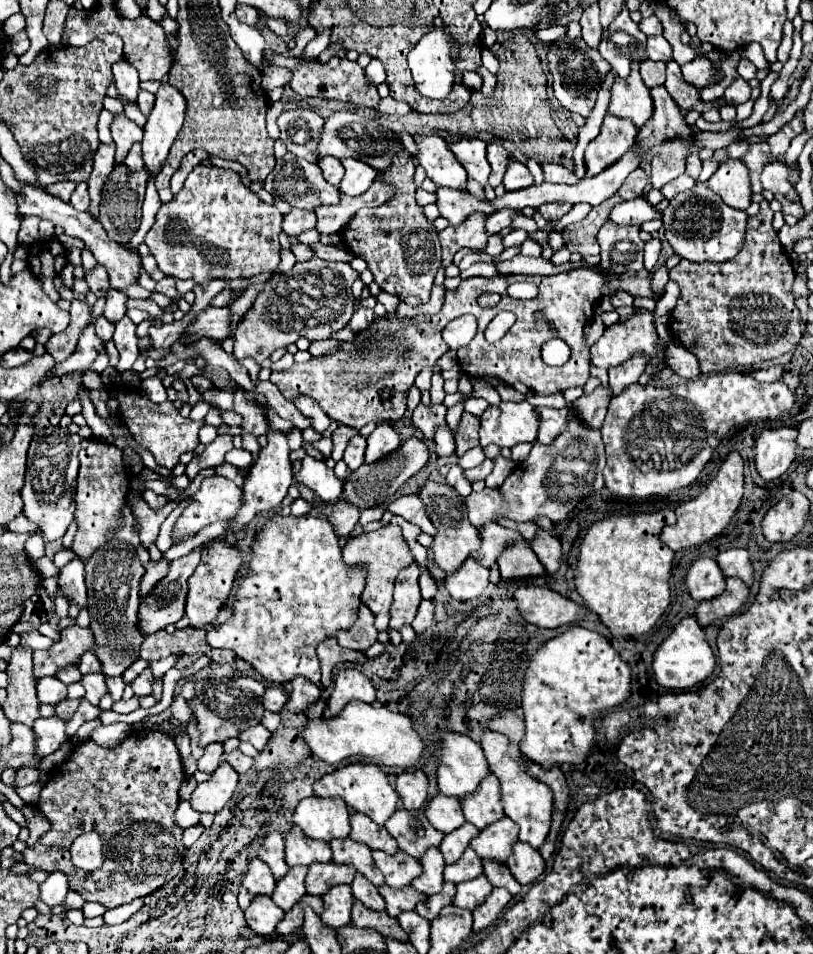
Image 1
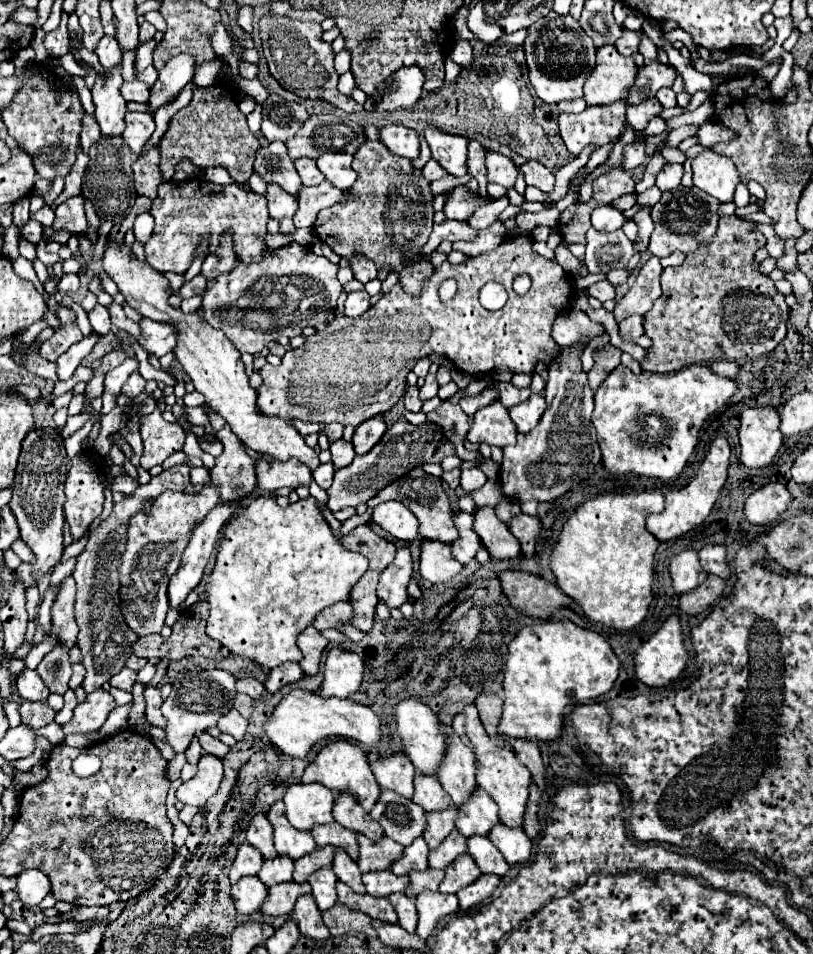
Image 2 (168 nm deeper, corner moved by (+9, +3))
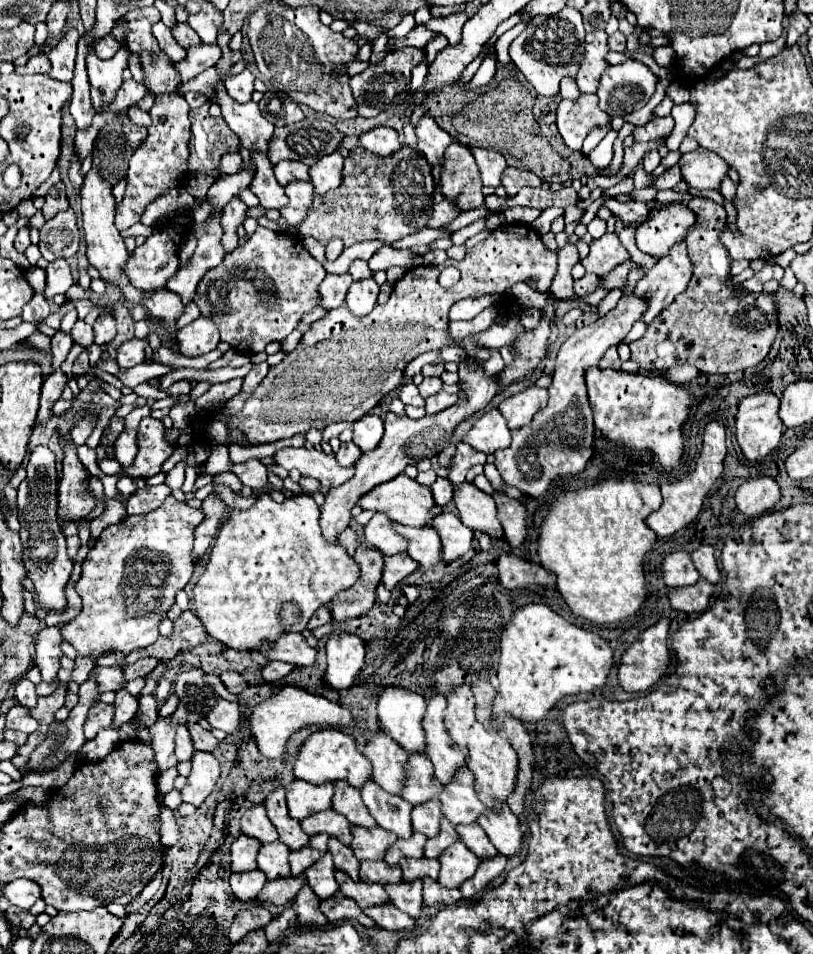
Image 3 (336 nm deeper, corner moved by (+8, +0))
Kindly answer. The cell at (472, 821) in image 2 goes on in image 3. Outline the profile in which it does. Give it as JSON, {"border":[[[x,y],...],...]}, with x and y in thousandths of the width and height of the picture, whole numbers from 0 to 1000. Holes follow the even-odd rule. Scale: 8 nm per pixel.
{"border":[[[565,804],[565,812],[560,812],[560,817],[545,825],[540,840],[545,854],[557,865],[584,863],[587,856],[597,850],[597,844],[589,840],[587,829],[582,827],[582,812],[574,804]]]}

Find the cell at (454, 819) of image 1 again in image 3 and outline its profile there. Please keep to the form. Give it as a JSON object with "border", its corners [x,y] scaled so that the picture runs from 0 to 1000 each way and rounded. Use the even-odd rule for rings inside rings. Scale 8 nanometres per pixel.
{"border":[[[503,791],[501,796],[501,821],[496,821],[496,838],[506,844],[523,842],[530,835],[540,835],[545,823],[535,817],[530,798],[525,791]]]}

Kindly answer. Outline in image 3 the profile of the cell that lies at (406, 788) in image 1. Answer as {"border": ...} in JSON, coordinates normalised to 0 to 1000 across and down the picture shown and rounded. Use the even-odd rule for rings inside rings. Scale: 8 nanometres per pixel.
{"border":[[[466,766],[451,775],[446,791],[459,802],[456,817],[474,829],[491,833],[498,819],[501,787],[496,787],[496,783],[491,783],[491,779],[486,779],[476,768]]]}

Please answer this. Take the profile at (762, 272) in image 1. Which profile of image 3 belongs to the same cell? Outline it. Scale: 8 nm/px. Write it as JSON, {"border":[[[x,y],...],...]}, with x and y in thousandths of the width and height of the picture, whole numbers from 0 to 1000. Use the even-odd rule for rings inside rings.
{"border":[[[852,206],[845,217],[855,221],[855,242],[845,244],[845,259],[850,274],[855,278],[852,290],[843,303],[820,324],[808,330],[793,351],[779,360],[776,376],[786,381],[791,391],[815,389],[828,383],[852,383],[862,391],[884,391],[894,393],[902,389],[914,389],[921,385],[934,383],[956,351],[956,324],[953,311],[936,307],[936,309],[911,309],[899,311],[902,303],[894,299],[899,269],[894,261],[884,253],[884,244],[892,238],[894,223],[889,215],[879,213],[870,206]]]}

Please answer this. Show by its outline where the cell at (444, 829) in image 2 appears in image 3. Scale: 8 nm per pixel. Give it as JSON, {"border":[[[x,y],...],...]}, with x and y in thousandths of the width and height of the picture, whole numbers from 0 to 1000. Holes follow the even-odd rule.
{"border":[[[528,838],[525,842],[510,844],[506,850],[508,871],[515,871],[525,877],[535,877],[542,863],[542,842],[540,838]]]}

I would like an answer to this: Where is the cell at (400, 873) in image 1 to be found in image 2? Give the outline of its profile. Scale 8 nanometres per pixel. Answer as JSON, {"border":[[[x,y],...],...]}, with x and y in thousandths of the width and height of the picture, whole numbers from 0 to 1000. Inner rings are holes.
{"border":[[[440,876],[443,885],[443,901],[440,908],[445,914],[470,914],[480,912],[482,906],[494,897],[497,887],[480,878],[470,878],[467,883],[455,883],[450,876]]]}

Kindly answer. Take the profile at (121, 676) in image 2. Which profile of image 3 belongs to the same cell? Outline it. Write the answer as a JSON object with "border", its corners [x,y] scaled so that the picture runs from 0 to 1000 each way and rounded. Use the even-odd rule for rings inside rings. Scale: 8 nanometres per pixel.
{"border":[[[141,697],[141,699],[119,699],[117,701],[117,714],[119,714],[122,726],[146,724],[154,718],[151,701],[146,697]]]}

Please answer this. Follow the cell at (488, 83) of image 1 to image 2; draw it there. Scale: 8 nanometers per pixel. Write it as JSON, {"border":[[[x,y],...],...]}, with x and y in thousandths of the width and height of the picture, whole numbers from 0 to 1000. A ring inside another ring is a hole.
{"border":[[[558,44],[551,59],[571,73],[581,71],[581,48],[578,44]]]}

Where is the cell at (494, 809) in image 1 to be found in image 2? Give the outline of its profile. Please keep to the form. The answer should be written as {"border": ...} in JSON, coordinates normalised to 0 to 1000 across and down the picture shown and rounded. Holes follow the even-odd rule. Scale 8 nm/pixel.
{"border":[[[546,761],[546,765],[551,767],[549,769],[551,788],[549,788],[549,797],[539,807],[539,818],[544,826],[554,832],[558,847],[566,847],[568,843],[573,843],[573,839],[578,839],[578,834],[588,826],[585,797],[583,797],[583,788],[573,784],[568,776],[563,776],[563,771],[556,767],[554,761]]]}

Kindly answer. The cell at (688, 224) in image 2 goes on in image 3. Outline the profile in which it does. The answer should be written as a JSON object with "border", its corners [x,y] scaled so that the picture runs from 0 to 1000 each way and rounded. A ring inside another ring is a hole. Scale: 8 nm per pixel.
{"border":[[[828,213],[798,227],[796,234],[784,238],[781,255],[791,265],[803,269],[818,269],[823,261],[840,253],[845,242],[855,236],[855,223],[840,215]]]}

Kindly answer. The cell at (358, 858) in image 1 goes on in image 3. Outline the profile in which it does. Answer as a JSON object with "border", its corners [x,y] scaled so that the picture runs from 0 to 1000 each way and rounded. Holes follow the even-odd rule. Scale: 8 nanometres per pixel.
{"border":[[[410,848],[392,850],[387,854],[380,854],[378,858],[370,858],[370,869],[378,875],[402,873],[402,875],[412,875],[424,886],[432,884],[432,871],[429,871],[427,858],[422,858],[422,854],[412,852]]]}

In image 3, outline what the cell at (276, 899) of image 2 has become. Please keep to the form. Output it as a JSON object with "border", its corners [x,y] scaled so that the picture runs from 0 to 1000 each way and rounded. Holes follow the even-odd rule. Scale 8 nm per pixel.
{"border":[[[375,917],[368,919],[351,919],[351,921],[336,921],[328,923],[323,934],[319,936],[321,947],[333,947],[333,949],[353,949],[363,942],[368,932],[378,926]]]}

